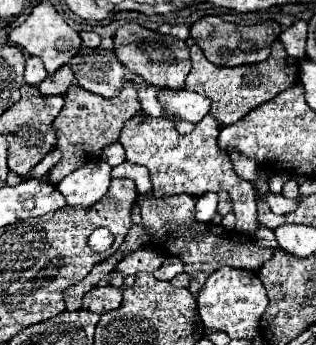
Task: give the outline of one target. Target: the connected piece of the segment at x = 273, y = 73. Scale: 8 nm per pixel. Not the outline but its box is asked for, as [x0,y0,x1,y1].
[186,41,298,125]

